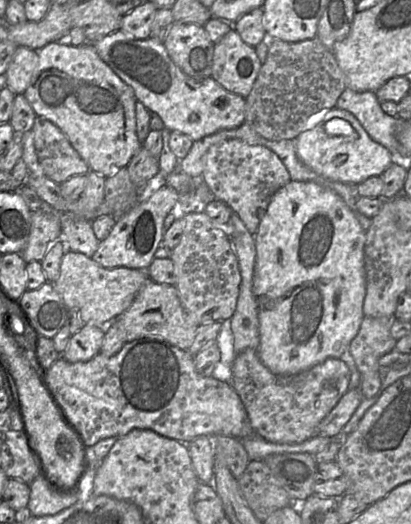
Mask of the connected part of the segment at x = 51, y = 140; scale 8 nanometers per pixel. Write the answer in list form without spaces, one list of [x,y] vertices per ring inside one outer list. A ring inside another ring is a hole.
[[[36,116],[32,131],[36,155],[47,178],[60,185],[75,175],[86,175],[90,171],[89,166],[72,146],[67,136],[51,121],[42,116]]]

